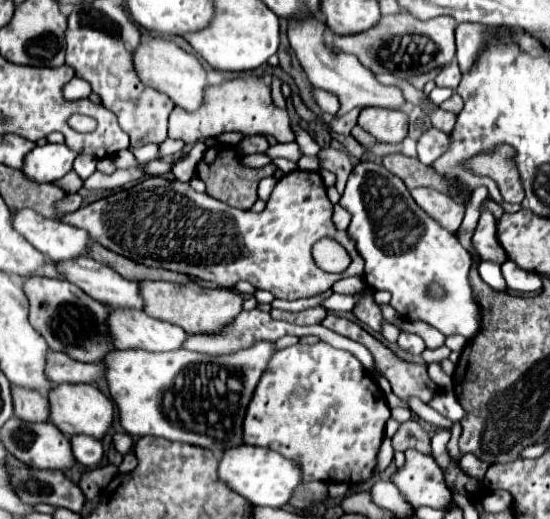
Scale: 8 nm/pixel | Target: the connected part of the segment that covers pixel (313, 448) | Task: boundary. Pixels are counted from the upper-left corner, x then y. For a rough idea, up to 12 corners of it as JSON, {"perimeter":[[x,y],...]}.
{"perimeter":[[278,350],[244,444],[366,482],[390,418],[346,350]]}

